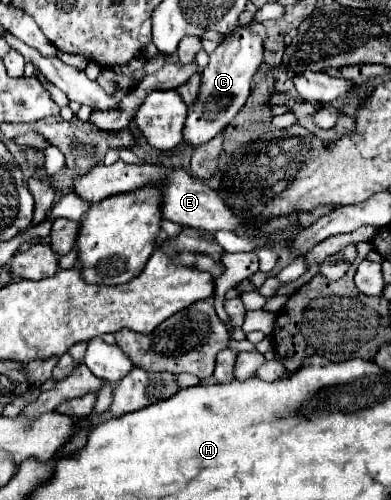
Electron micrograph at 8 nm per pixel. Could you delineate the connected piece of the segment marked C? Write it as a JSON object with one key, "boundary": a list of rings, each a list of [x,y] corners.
{"boundary":[[[253,20],[245,26],[237,26],[209,56],[209,64],[201,74],[197,100],[189,108],[189,116],[185,122],[185,142],[193,146],[203,144],[211,140],[215,134],[219,134],[237,116],[237,112],[243,108],[251,92],[251,80],[259,72],[259,66],[263,64],[265,38],[267,38],[265,24]]]}

